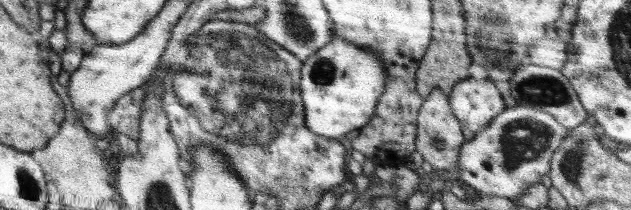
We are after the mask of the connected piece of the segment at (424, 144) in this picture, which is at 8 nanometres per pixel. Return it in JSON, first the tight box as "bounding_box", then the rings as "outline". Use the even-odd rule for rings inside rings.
{"bounding_box":[415,89,466,173],"outline":[[[440,89],[431,91],[424,99],[417,116],[417,129],[415,151],[422,154],[424,162],[432,164],[441,173],[457,169],[460,149],[466,140],[462,134],[463,127],[449,105],[449,97]]]}

